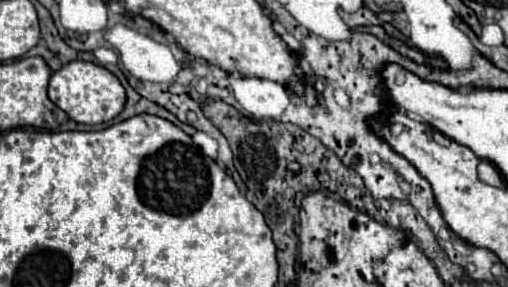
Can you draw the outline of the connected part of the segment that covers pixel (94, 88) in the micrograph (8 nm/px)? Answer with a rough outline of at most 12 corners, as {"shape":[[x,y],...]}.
{"shape":[[91,61],[53,73],[49,99],[73,121],[99,125],[127,101],[119,79]]}

